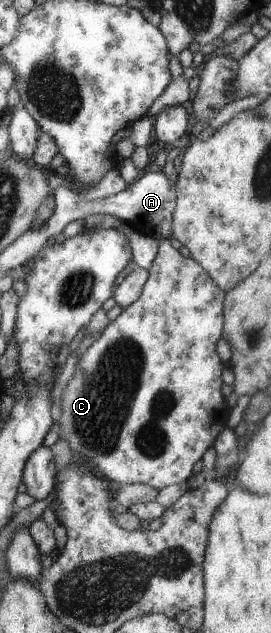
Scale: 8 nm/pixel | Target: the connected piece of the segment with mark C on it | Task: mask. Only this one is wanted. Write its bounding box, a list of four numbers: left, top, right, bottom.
[55,238,230,490]

